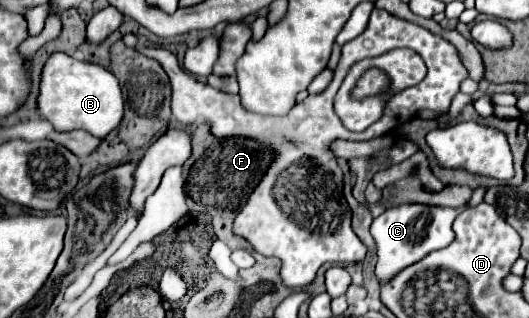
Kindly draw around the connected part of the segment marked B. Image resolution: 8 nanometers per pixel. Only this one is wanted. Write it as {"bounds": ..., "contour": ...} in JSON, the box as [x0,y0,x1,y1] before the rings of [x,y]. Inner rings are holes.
{"bounds":[37,53,123,139],"contour":[[[53,53],[41,77],[41,93],[37,99],[39,113],[47,119],[57,131],[75,131],[83,129],[99,139],[117,129],[123,115],[123,93],[117,83],[117,77],[111,75],[105,67],[89,61],[77,61],[65,53]]]}

